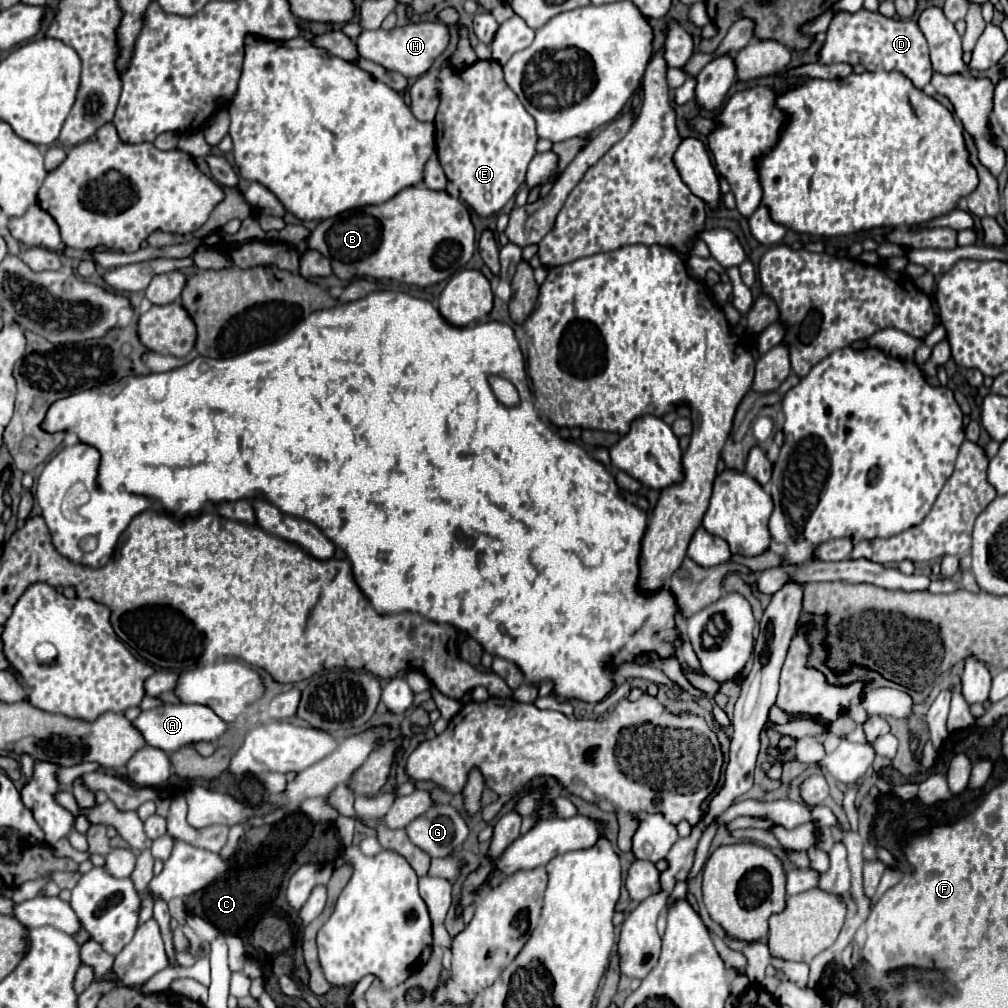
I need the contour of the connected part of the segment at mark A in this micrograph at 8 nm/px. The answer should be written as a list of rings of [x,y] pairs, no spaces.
[[[181,703],[161,705],[161,707],[155,707],[155,709],[143,711],[133,721],[133,725],[143,733],[147,745],[159,747],[167,753],[171,753],[171,751],[175,751],[183,745],[195,743],[195,741],[215,741],[227,729],[227,723],[221,721],[221,717],[217,717],[217,713],[213,713],[213,709],[209,709],[207,705],[181,705]]]

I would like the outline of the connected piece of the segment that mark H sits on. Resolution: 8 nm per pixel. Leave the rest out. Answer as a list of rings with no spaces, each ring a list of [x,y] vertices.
[[[421,21],[421,23],[407,23],[403,27],[393,27],[389,31],[385,29],[375,29],[375,31],[363,31],[357,39],[357,49],[359,55],[383,65],[389,71],[397,71],[405,75],[407,79],[417,79],[421,73],[427,73],[437,57],[443,55],[443,51],[449,45],[449,29],[441,23],[433,21]]]

